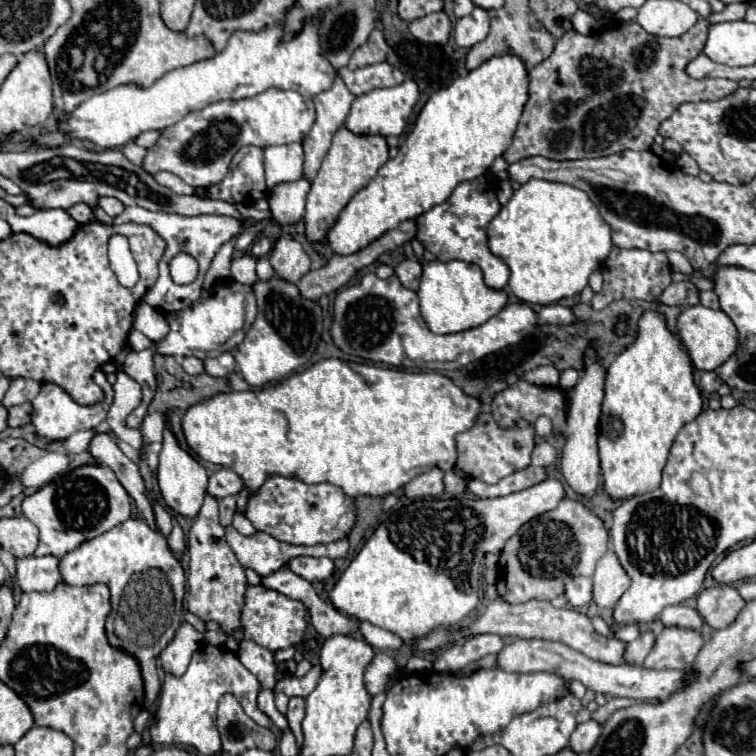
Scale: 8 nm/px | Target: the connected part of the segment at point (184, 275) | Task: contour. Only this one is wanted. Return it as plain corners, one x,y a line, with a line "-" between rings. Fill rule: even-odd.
180,252
170,260
170,276
174,282
184,282
184,280
188,280
188,268
196,268
196,266
198,264
194,262
194,258
190,254

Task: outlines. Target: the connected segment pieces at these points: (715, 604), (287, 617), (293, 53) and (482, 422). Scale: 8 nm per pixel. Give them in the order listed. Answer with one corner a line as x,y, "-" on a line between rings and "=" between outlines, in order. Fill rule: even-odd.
714,586
698,594
698,612
714,630
726,628
742,610
744,600
734,586
=
246,584
246,594
244,594
244,608
242,608
242,636
244,640
252,640
272,652
280,650
280,648
288,648
288,646
298,646
302,642
304,630
306,630
306,618
308,618
308,610
300,600
288,598
286,594
280,594
276,590
270,590
262,584
252,586
=
308,20
304,30
290,42
282,42
282,26
266,28
258,34
234,32
224,52
214,58
176,68
156,80
150,88
136,86
116,86
112,90
94,94
90,100
82,102
74,114
62,124
56,132
36,138
36,144
44,146
62,146
68,142
68,134
74,134
78,140
90,140
100,148
118,148
134,140
146,130
164,130
174,122
182,120
188,112
202,110
210,102
218,100
238,100
260,94
262,90
274,86
282,90
296,90
306,98
312,98
332,86
336,70
320,56
318,42
318,22
=
482,412
476,424
456,436
458,462
456,466
470,478
480,478
486,484
494,484
504,476
514,474
530,466
530,454
534,450
534,428
528,422
518,422
514,430
502,430
496,426
490,412

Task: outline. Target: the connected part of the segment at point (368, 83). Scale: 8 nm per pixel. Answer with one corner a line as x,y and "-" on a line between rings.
388,62
370,64
370,66
364,66
364,68
358,68
358,70
342,68
342,70
338,70
338,74
342,76
342,80
346,82
348,90
354,96
366,94
366,92
370,92
374,88
396,86
396,84
400,84
400,82
406,80
404,72
400,68
390,66

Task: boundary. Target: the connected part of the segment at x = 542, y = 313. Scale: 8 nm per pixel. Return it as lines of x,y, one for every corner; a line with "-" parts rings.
548,304
548,306
542,306
538,308
538,322
544,324
572,324
574,322
574,314
570,308
566,306
560,306
560,304

